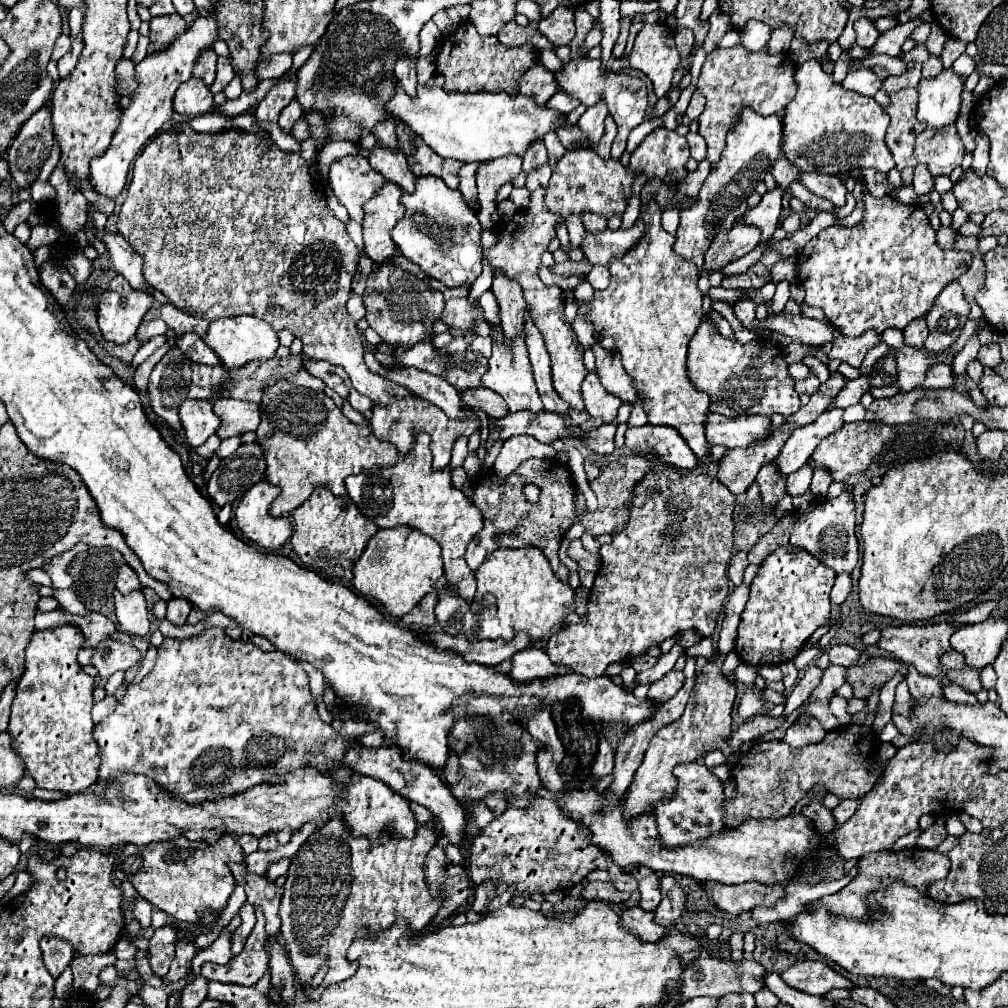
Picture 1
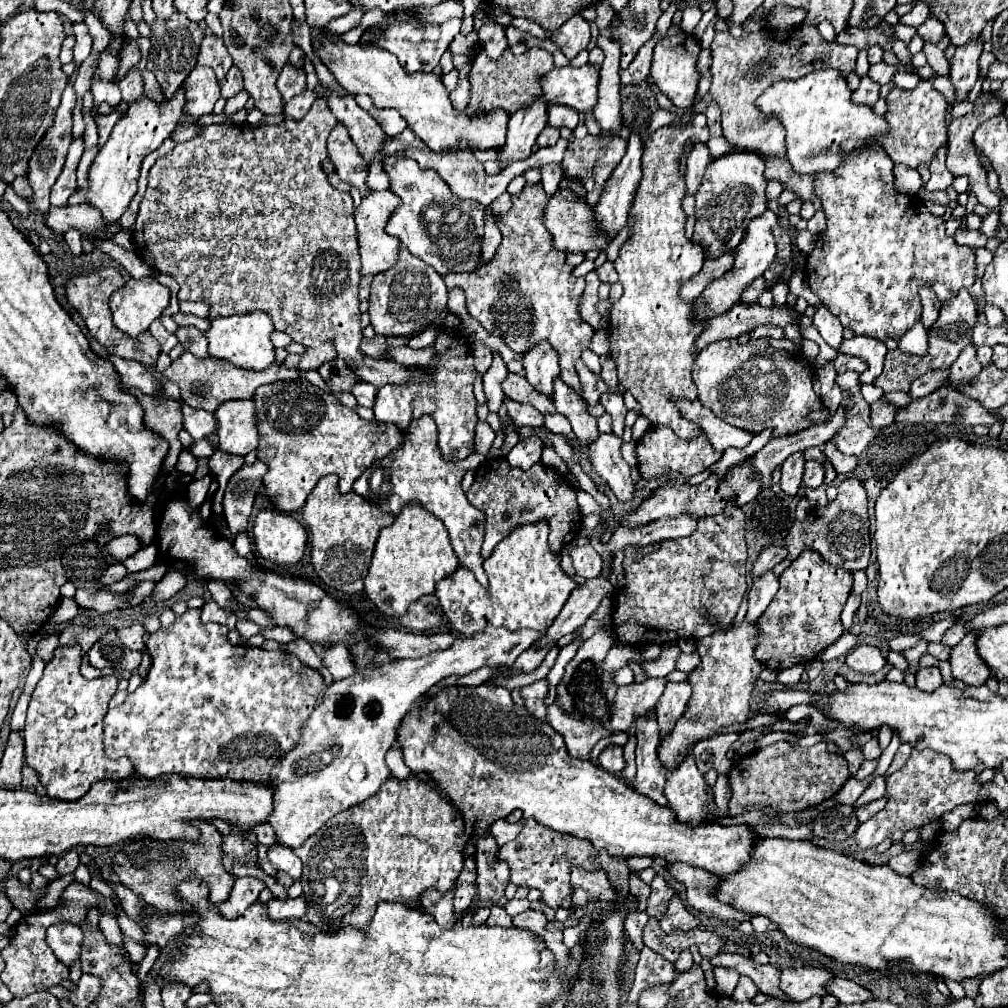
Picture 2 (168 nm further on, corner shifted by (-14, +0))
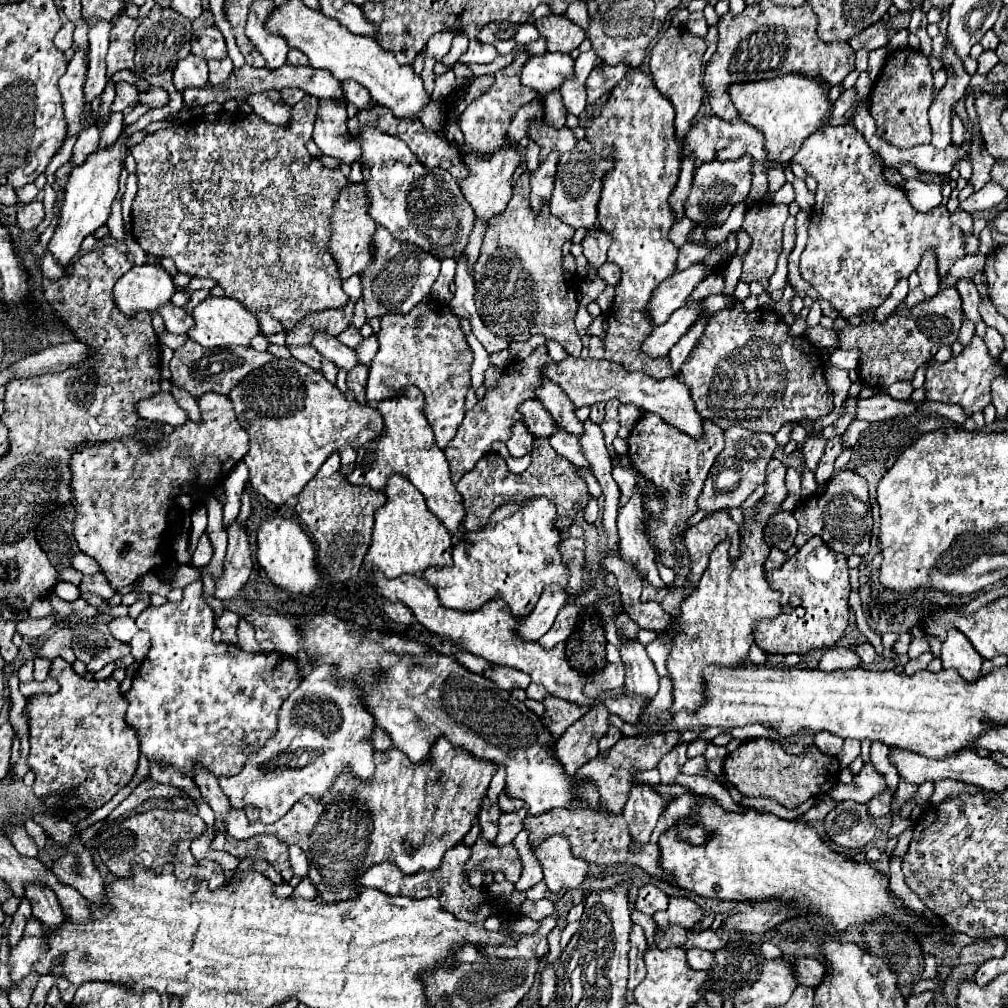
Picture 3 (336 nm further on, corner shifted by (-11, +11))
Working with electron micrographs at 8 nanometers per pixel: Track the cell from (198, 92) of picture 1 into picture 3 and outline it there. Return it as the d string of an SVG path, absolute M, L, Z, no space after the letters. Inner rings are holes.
M189 54L189 58L179 60L173 70L173 84L179 92L185 88L205 86L207 84L207 62L193 54Z

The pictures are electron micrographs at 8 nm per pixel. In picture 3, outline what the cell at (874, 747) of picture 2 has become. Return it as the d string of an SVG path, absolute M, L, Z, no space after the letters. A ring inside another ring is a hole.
M869 762L861 768L861 772L855 776L851 784L839 782L829 792L829 796L833 800L855 800L855 802L867 804L867 800L871 800L875 794L881 794L883 790L887 790L885 778L879 772L875 772L875 768Z

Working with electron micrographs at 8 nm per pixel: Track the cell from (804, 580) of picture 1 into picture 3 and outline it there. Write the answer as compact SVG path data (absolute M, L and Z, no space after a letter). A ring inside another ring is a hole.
M819 536L811 538L793 558L787 558L779 570L767 572L767 582L773 590L781 590L785 598L783 622L759 622L755 626L755 644L767 654L807 654L809 648L833 646L849 622L849 572L847 558L829 550ZM797 594L803 600L801 612L787 606L789 598Z

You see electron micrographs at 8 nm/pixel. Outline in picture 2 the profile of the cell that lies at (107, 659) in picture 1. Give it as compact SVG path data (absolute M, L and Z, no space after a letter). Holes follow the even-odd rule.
M108 631L96 645L88 651L88 661L92 667L112 667L116 673L120 671L134 671L138 669L142 655L138 651L126 649L120 641L116 631Z

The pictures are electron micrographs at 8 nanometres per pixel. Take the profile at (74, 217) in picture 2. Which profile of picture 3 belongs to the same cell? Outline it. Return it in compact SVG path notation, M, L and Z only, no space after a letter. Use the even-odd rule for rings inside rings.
M39 200L17 206L17 218L15 218L17 228L21 228L21 230L33 230L41 222L43 222L43 204Z

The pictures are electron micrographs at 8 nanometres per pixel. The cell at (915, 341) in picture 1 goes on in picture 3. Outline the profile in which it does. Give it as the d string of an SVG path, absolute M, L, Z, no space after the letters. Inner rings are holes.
M927 250L927 254L923 254L917 274L921 278L921 290L925 292L925 298L935 296L939 292L939 270L935 262L935 250Z

